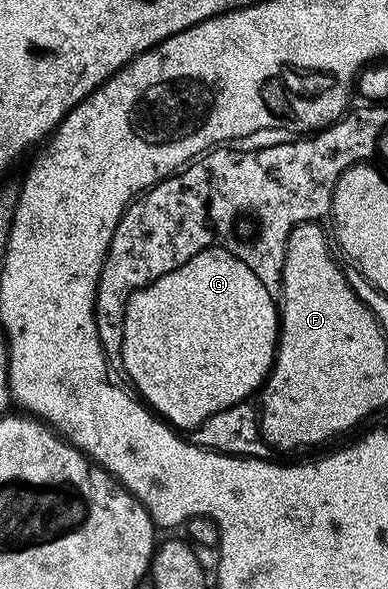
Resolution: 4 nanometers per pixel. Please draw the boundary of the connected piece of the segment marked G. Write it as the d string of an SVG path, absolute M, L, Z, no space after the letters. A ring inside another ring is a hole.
M198 256L193 258L185 258L183 264L183 272L169 272L171 280L165 280L161 276L152 276L139 284L133 286L133 292L125 292L123 296L123 310L121 316L125 316L125 336L121 338L123 350L121 355L127 358L127 371L131 373L126 375L126 381L135 378L134 382L139 382L139 389L143 390L143 394L147 394L147 398L151 398L151 402L155 402L155 406L159 406L162 415L171 414L171 418L175 418L175 422L183 422L183 432L191 432L191 422L196 422L198 426L206 421L211 414L211 410L220 410L222 406L227 406L227 402L235 402L235 398L240 398L246 403L251 397L253 388L261 379L268 377L264 372L263 366L271 366L267 362L267 358L275 358L275 354L267 354L267 346L277 346L273 340L275 335L275 312L271 310L271 302L267 302L267 298L263 298L263 284L259 284L259 298L255 298L255 290L253 289L253 280L250 279L251 269L248 266L236 265L238 259L236 256ZM247 346L263 346L263 354L255 354L255 350L251 350L251 354L243 354L243 350L247 350Z

